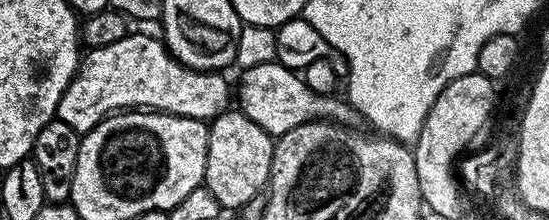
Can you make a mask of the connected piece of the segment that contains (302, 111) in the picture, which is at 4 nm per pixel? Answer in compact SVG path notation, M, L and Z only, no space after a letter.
M276 60L244 68L240 75L240 111L272 137L278 138L305 122L335 121L338 125L351 126L356 123L355 120L358 121L357 111L346 99L339 99L335 94L313 92L296 71L288 69Z

